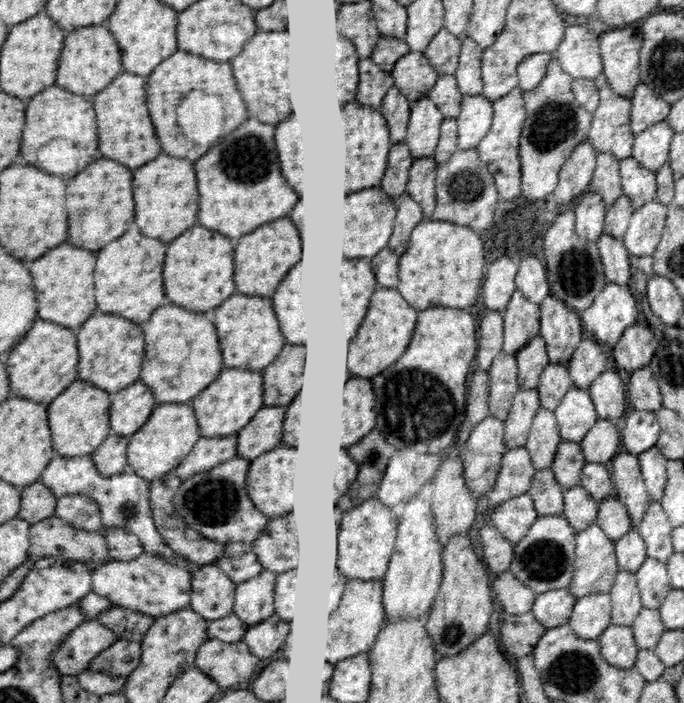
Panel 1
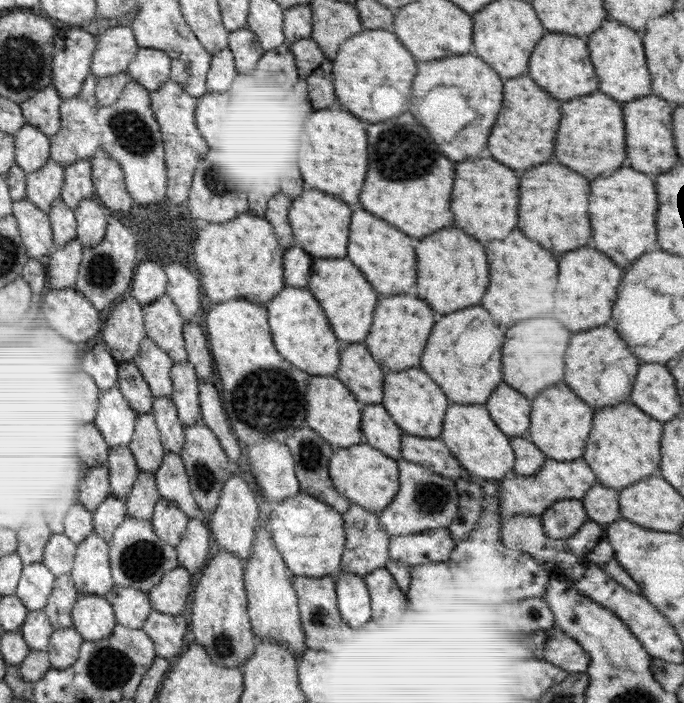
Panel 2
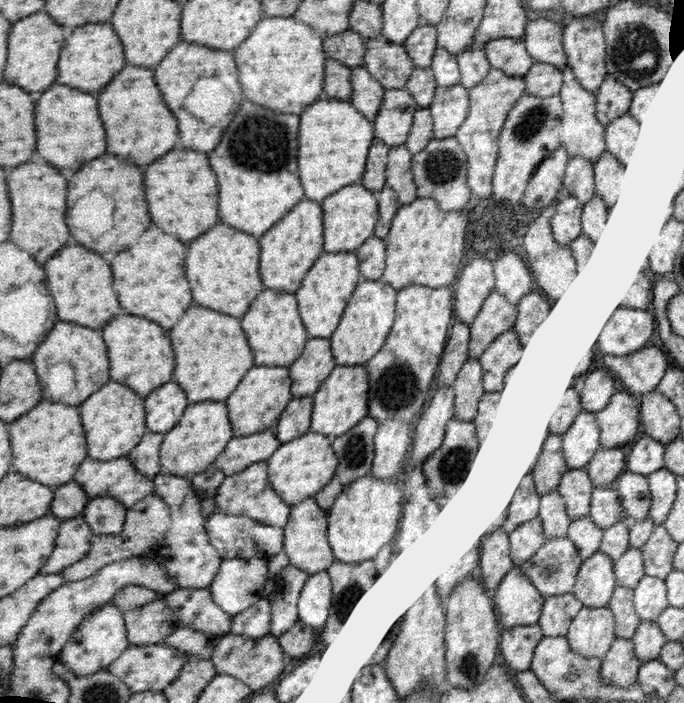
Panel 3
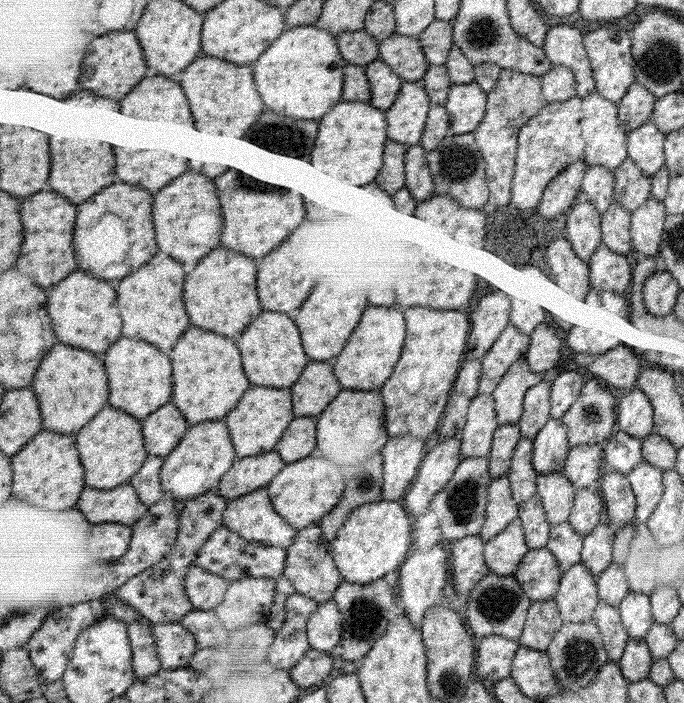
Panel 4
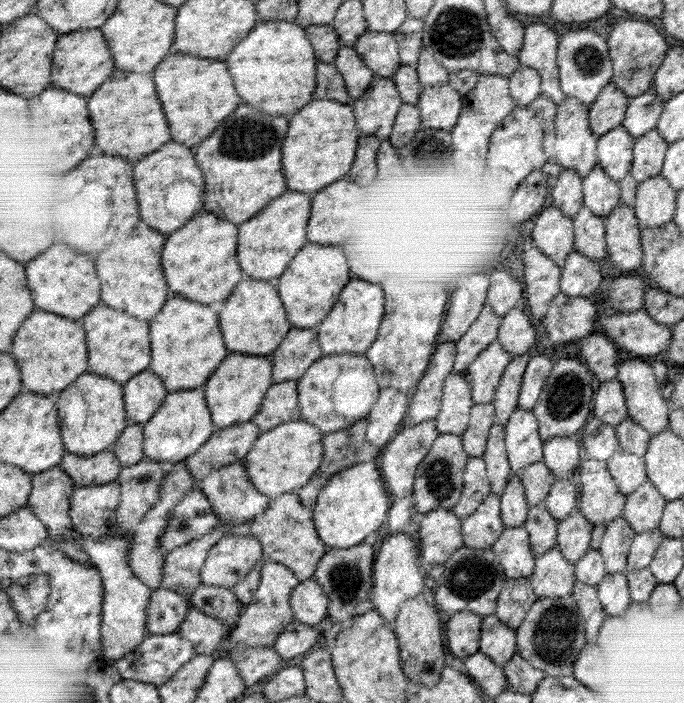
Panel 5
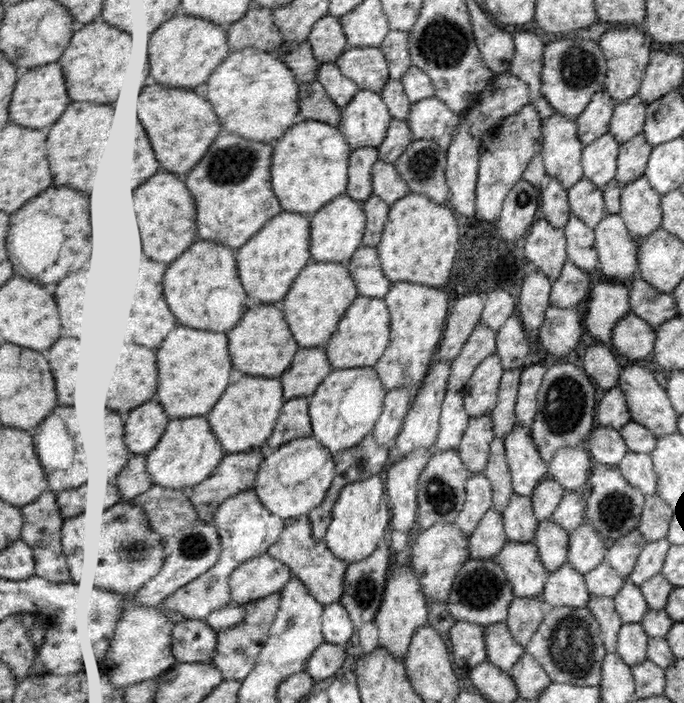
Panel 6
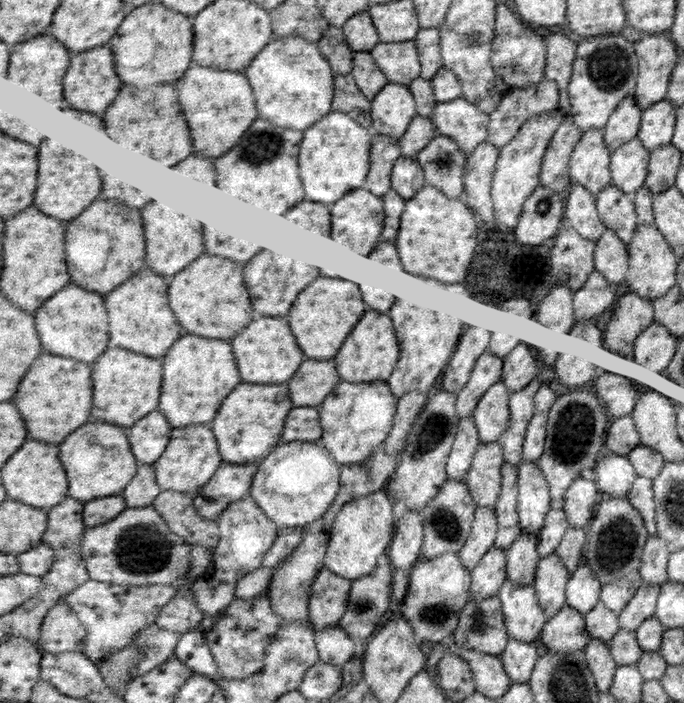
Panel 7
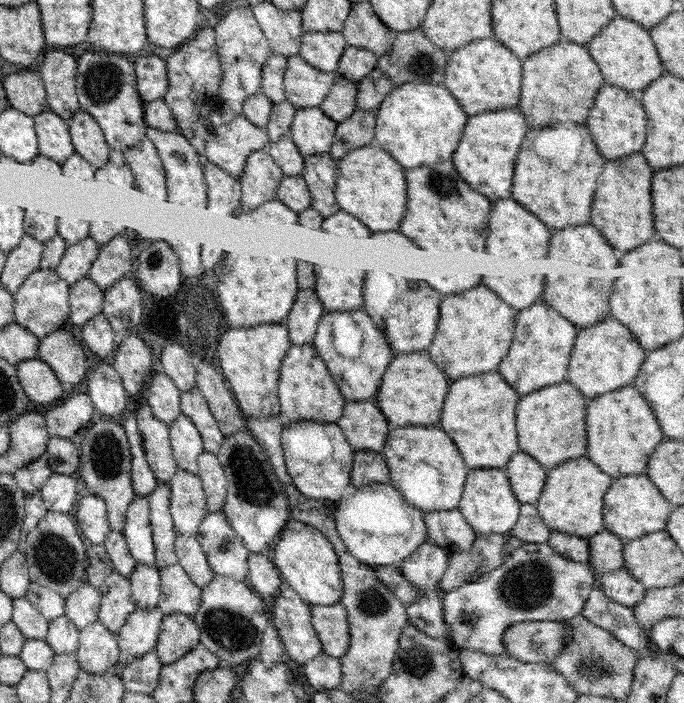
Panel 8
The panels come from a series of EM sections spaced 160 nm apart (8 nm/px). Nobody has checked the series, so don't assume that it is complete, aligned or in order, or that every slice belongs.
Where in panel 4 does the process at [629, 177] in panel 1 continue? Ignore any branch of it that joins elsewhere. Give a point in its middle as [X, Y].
[631, 187]

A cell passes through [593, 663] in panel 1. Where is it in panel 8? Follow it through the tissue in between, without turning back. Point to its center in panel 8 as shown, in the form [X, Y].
[174, 684]

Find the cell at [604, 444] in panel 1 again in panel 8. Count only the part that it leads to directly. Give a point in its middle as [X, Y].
[91, 516]

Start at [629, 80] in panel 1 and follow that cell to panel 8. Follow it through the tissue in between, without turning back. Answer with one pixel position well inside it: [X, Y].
[106, 87]

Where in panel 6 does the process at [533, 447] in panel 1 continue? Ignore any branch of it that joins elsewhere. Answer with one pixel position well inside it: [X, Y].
[500, 471]

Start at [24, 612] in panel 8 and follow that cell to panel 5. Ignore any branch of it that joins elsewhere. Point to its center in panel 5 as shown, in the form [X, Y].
[644, 546]

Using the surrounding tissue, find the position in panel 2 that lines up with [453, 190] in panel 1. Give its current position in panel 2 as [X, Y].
[227, 187]

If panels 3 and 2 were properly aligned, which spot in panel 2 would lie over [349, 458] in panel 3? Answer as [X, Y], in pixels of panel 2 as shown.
[319, 468]

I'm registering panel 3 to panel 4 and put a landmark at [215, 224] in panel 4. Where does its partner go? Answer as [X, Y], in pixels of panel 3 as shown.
[209, 203]

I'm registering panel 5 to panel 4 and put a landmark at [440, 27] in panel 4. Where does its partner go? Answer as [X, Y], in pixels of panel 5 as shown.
[417, 24]

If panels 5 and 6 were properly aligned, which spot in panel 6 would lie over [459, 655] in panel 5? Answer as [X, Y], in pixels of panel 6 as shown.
[475, 663]

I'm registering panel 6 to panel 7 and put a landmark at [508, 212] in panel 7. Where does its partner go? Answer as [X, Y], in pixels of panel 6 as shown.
[483, 213]

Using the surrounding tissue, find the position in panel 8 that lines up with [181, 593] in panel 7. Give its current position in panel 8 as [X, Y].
[485, 631]

